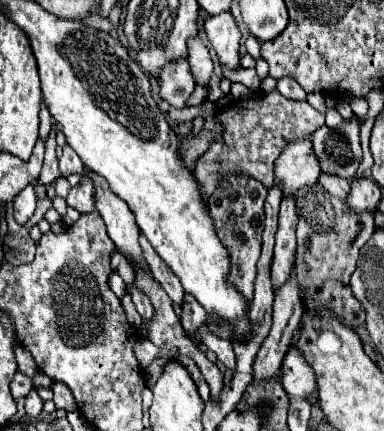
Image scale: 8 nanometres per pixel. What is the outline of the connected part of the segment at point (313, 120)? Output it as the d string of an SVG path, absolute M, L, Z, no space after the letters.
M271 91L257 99L245 97L237 103L235 111L233 107L221 109L217 113L217 119L223 127L221 141L217 139L211 141L209 149L205 151L205 157L201 157L195 167L195 177L197 181L201 181L205 199L219 185L225 171L231 173L241 171L241 175L249 175L261 181L267 189L271 189L275 159L283 153L287 143L307 139L313 131L317 131L325 123L325 115L315 111L307 101L291 101L279 95L277 91Z

